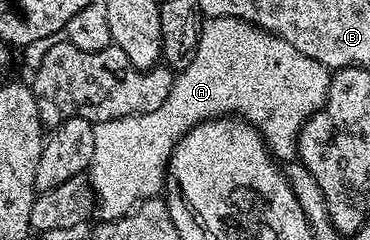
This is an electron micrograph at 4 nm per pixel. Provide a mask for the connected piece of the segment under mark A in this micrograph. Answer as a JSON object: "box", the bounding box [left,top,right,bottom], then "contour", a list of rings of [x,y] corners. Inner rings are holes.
{"box":[87,18,330,222],"contour":[[[205,18],[201,24],[195,60],[191,60],[191,64],[187,64],[187,68],[174,77],[171,96],[163,100],[160,108],[155,108],[155,112],[143,112],[94,125],[95,156],[89,165],[87,177],[99,203],[100,217],[104,221],[114,222],[137,209],[146,198],[160,195],[171,166],[173,150],[179,140],[183,140],[191,127],[206,122],[208,118],[240,116],[259,131],[275,158],[282,163],[294,161],[301,125],[325,103],[330,77],[328,66],[319,64],[319,60],[311,60],[311,56],[303,56],[299,48],[291,48],[291,44],[287,44],[287,40],[278,34],[260,30],[241,18]]]}

